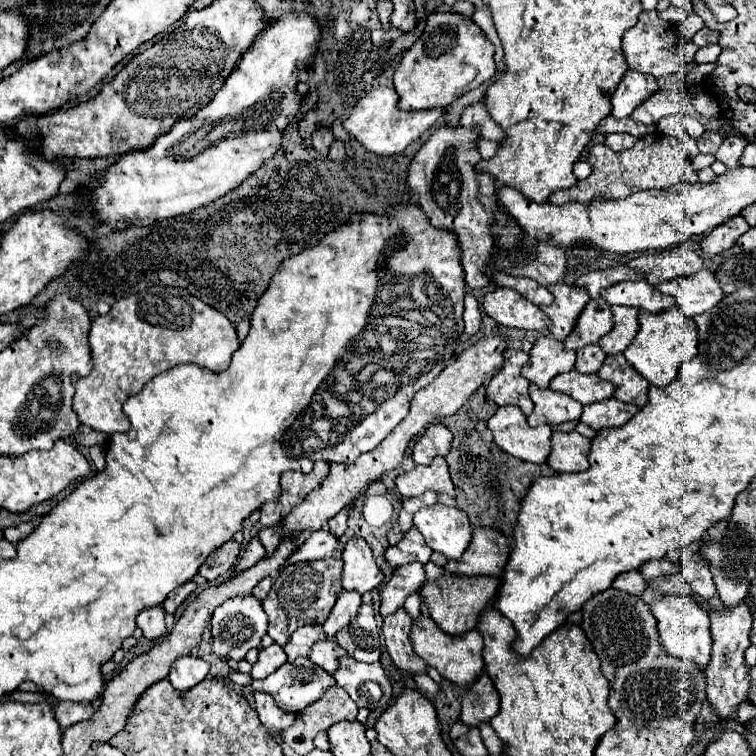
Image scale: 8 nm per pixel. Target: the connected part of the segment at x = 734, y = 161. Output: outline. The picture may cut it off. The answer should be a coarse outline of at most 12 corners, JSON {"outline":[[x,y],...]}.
{"outline":[[728,135],[716,159],[728,169],[740,167],[740,155],[748,141]]}

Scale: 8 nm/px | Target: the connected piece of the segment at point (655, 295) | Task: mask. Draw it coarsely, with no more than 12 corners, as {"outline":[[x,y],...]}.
{"outline":[[646,279],[602,289],[610,305],[660,313],[674,305]]}

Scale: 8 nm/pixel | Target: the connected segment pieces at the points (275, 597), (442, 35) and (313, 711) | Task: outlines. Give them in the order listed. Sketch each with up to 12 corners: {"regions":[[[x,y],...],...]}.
{"regions":[[[342,559],[284,567],[262,601],[268,635],[288,643],[322,625],[342,589]],[[432,13],[404,53],[404,111],[450,107],[494,73],[474,21]],[[332,685],[296,713],[280,733],[296,753],[308,755],[314,735],[354,721],[358,705]]]}

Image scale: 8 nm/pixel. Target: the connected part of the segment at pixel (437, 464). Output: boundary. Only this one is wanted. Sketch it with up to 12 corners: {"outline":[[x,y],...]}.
{"outline":[[444,457],[426,467],[398,475],[402,497],[418,497],[428,489],[454,497]]}

